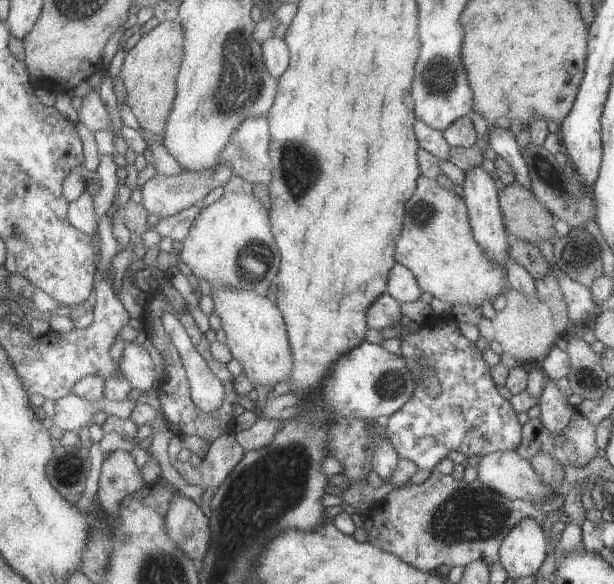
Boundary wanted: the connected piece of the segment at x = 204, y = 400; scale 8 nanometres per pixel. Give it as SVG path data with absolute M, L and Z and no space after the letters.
M165 312L165 331L179 350L191 384L191 396L203 412L216 412L223 407L227 395L225 384L212 372L207 360L195 347L185 324L173 314Z

